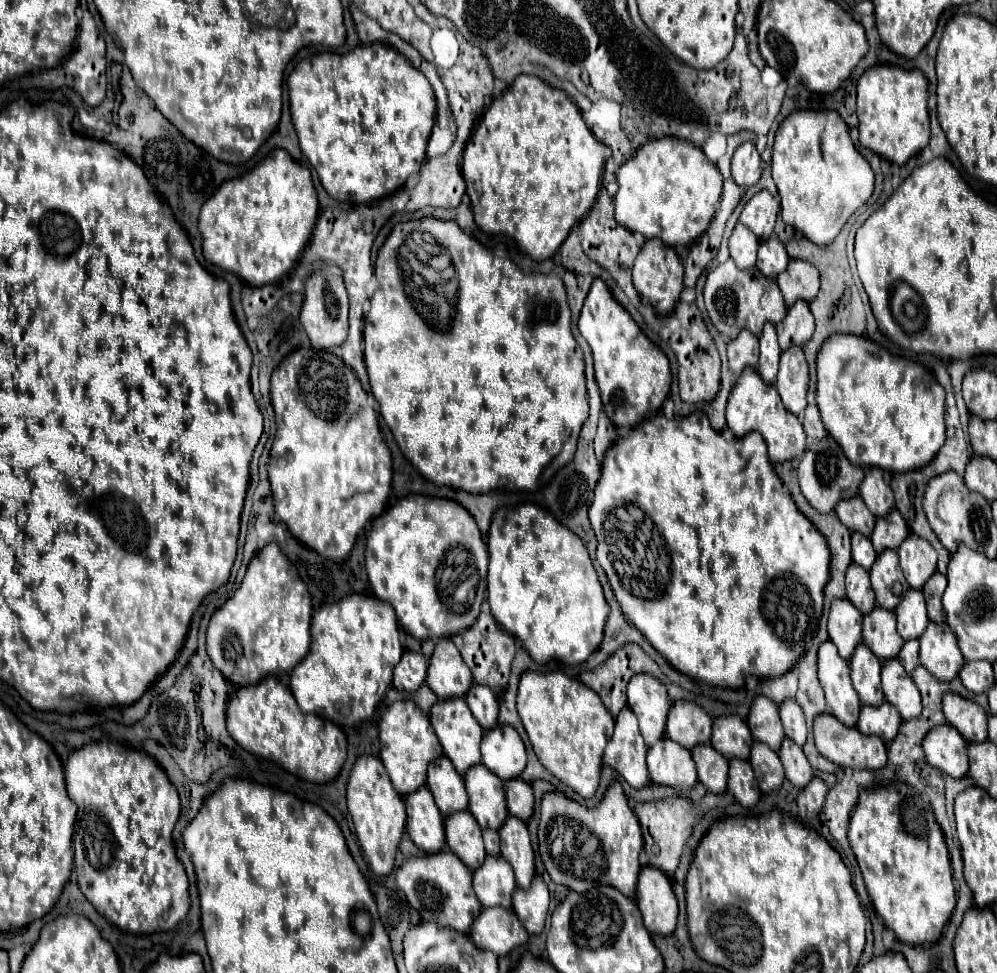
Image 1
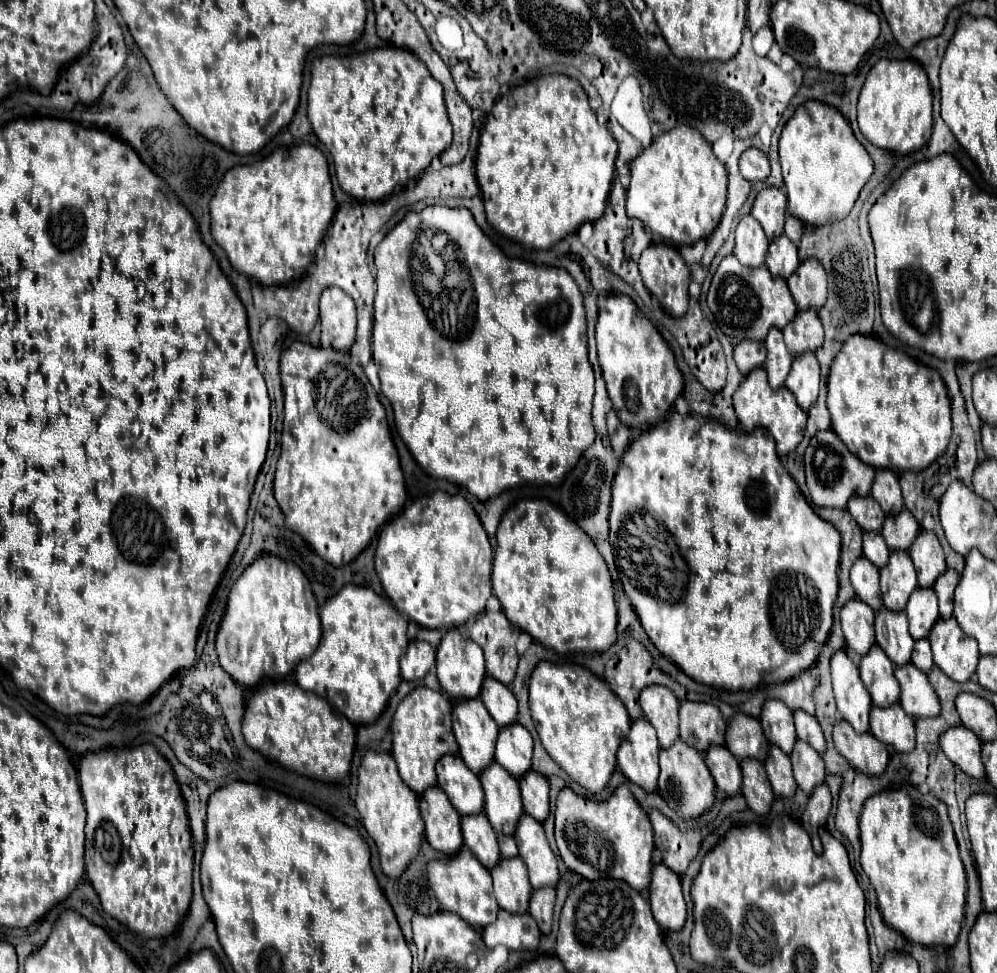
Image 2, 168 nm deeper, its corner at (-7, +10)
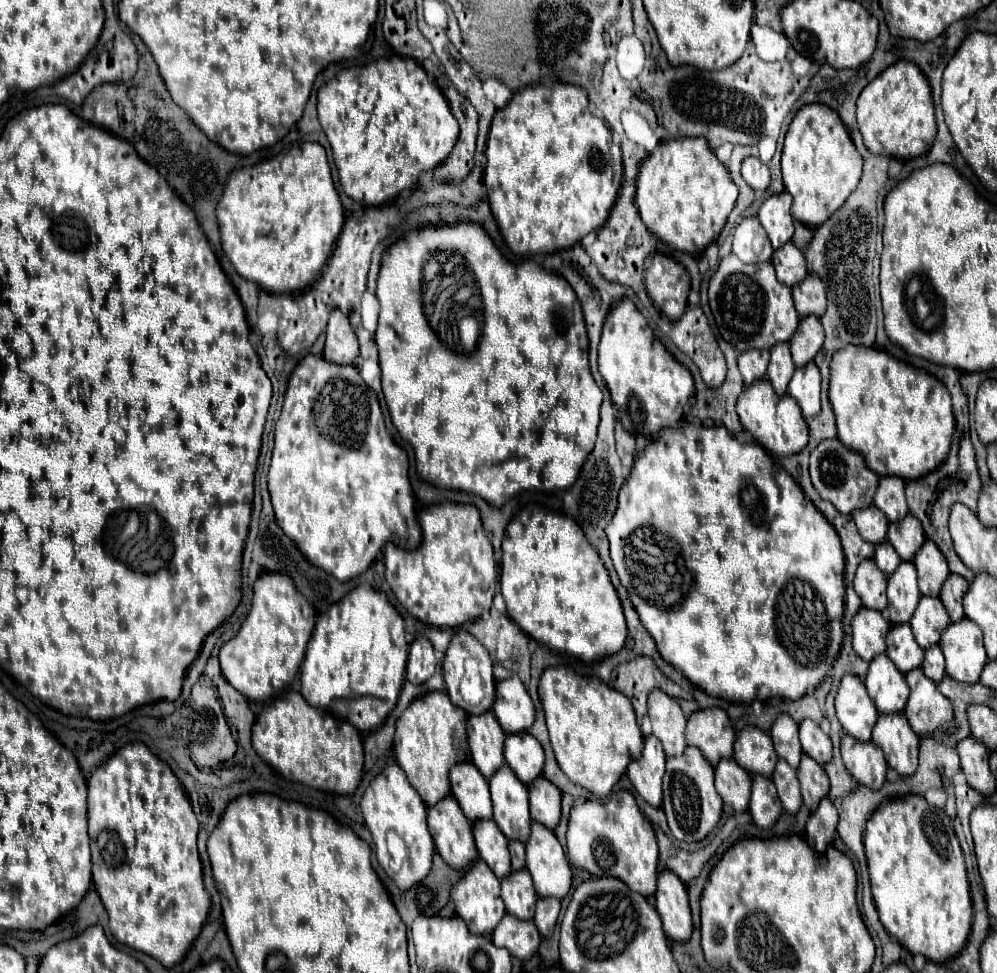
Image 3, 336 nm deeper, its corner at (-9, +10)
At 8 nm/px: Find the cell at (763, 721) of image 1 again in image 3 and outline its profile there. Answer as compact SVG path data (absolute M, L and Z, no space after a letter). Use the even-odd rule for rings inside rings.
M781 712L773 726L771 726L771 738L773 738L773 746L775 752L779 754L779 758L785 758L789 762L789 766L797 768L799 766L799 758L801 758L801 744L799 744L799 736L797 736L797 724L795 720Z

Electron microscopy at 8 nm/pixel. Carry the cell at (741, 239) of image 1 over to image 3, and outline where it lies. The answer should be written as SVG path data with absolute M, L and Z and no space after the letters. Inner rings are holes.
M747 216L739 222L733 234L733 254L747 264L769 262L773 248L771 242L755 216Z

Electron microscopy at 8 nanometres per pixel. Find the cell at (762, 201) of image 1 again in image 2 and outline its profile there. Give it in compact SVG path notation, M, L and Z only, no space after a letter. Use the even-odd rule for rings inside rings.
M773 186L763 188L753 202L751 216L761 224L769 240L783 234L785 206L787 206L787 192L783 188L773 188Z

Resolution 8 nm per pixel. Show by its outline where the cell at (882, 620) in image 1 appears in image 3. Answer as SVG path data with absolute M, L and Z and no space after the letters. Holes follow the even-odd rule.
M891 624L887 634L887 652L895 666L907 674L913 668L919 668L923 662L923 648L917 646L909 624Z

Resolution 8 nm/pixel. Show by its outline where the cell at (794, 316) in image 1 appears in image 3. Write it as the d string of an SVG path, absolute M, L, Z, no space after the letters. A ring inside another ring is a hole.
M817 316L801 318L799 328L795 330L795 334L789 340L795 366L805 366L807 362L811 362L815 358L815 354L821 350L823 338L825 338L825 332L823 332L823 326Z

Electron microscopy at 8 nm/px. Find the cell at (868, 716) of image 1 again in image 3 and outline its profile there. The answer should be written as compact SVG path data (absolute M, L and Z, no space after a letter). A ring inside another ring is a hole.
M903 712L881 714L873 728L873 742L885 752L887 764L901 776L911 776L917 770L919 736L913 732Z

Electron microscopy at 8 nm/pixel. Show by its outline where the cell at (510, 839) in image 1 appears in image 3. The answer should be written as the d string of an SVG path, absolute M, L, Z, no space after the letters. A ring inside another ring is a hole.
M533 822L525 846L527 870L533 878L537 894L555 898L567 896L571 888L571 866L553 830L541 826L539 822Z

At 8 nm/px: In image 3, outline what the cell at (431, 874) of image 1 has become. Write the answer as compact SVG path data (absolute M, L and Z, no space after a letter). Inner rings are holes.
M479 858L475 862L471 862L469 868L465 870L465 874L453 884L451 898L455 902L457 916L467 922L467 926L469 926L469 930L473 930L473 934L491 934L495 930L497 922L501 922L501 918L505 916L505 906L503 906L503 900L499 894L499 880L489 870L489 866L485 866L485 862L481 862Z

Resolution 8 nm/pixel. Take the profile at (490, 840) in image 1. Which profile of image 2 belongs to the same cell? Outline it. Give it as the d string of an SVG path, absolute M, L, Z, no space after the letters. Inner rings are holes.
M499 836L499 846L501 846L501 854L507 856L517 856L517 846L515 846L515 838L513 836Z

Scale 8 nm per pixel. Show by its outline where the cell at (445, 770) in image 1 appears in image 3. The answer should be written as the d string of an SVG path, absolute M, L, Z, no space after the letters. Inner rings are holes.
M461 762L451 768L451 796L459 802L463 814L477 822L481 818L491 818L489 806L489 782L487 778L471 764Z

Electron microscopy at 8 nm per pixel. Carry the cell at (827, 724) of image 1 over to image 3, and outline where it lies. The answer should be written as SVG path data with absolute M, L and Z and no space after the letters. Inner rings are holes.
M845 734L841 738L841 758L857 784L873 786L877 790L883 786L887 760L881 748L873 742L857 742L853 736Z

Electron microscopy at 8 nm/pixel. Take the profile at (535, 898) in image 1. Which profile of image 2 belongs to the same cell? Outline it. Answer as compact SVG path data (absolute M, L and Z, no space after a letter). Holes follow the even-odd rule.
M545 886L545 888L533 890L529 912L545 936L551 934L551 928L553 928L553 906L555 906L555 888Z

